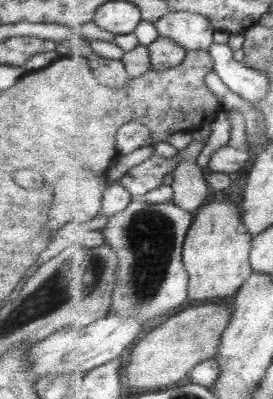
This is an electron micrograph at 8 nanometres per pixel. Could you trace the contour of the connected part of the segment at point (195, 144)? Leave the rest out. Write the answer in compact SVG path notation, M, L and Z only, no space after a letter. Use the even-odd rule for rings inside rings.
M192 139L185 148L176 155L180 157L178 167L173 171L173 201L176 205L189 212L196 212L204 205L206 197L210 195L208 182L202 167L198 165L198 156L201 154L206 141Z

